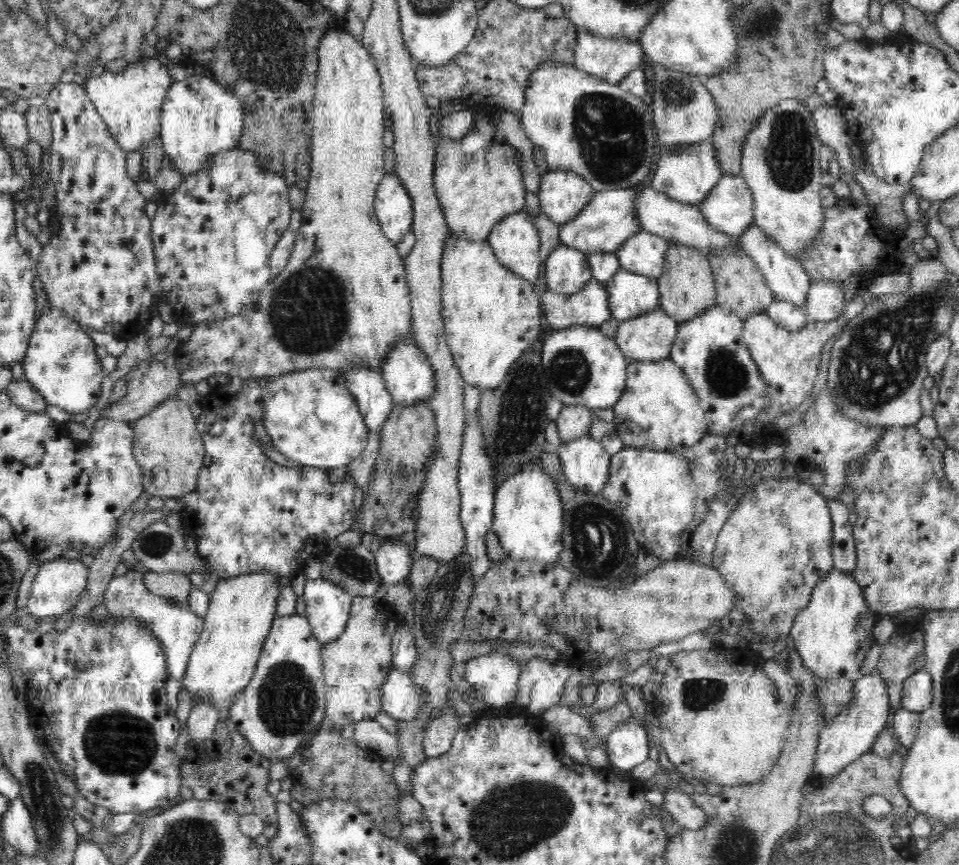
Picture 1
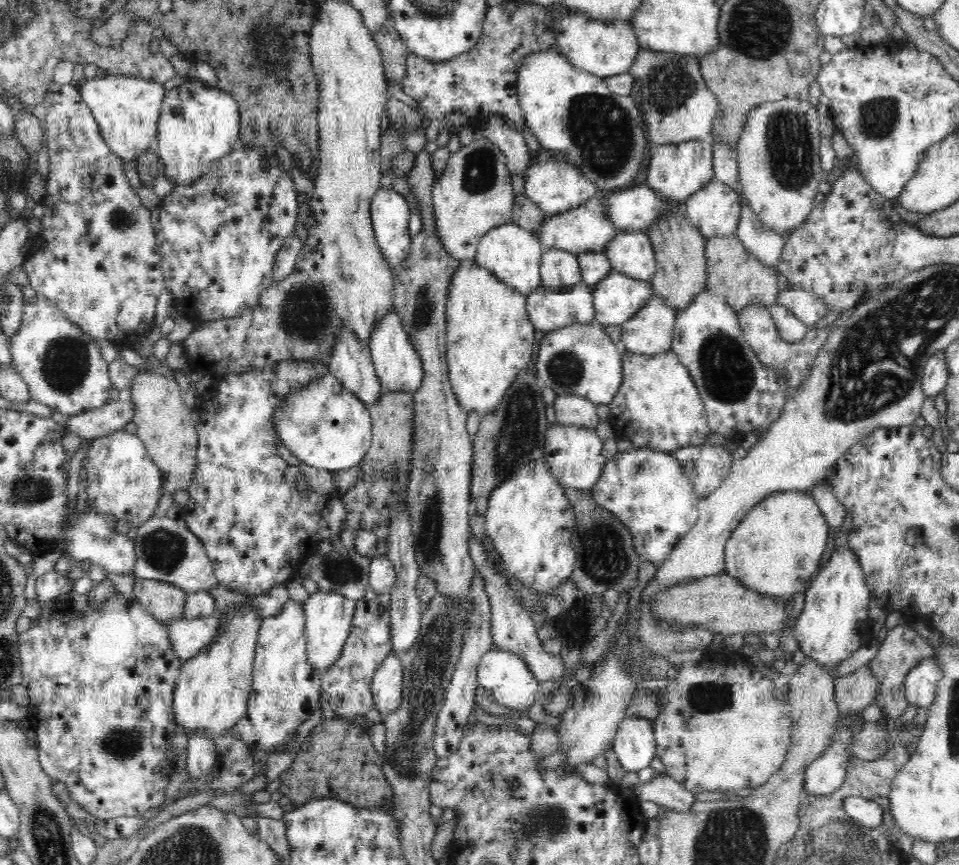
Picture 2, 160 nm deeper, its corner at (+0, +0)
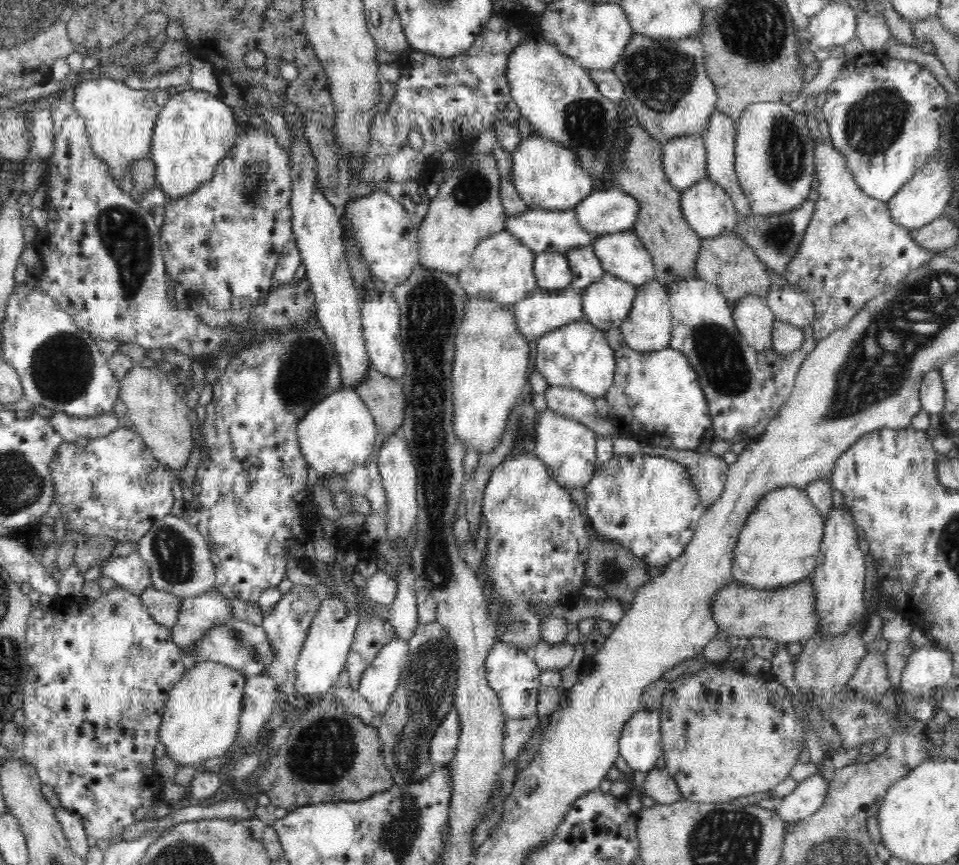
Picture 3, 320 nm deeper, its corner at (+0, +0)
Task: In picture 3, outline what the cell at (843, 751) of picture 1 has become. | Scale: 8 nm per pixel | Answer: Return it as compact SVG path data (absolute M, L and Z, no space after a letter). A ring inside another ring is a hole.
M818 772L807 775L789 795L777 802L778 816L786 826L804 820L823 805L831 778L830 773L825 773L823 777Z

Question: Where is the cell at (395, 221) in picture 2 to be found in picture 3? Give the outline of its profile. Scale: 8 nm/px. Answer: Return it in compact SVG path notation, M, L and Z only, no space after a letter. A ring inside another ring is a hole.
M376 191L348 202L342 215L345 236L356 242L361 261L376 279L402 284L419 264L418 235L403 204L386 191Z

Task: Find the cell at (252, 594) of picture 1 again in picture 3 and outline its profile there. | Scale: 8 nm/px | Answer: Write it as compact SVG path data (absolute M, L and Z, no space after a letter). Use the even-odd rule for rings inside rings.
M213 660L197 661L185 670L183 678L169 692L159 728L159 741L166 747L165 755L172 758L178 767L204 763L226 754L237 738L246 678L239 670Z

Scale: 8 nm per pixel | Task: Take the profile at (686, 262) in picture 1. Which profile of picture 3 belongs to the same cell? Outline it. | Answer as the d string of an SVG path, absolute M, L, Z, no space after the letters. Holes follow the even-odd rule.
M626 120L626 132L628 132L628 144L620 168L613 173L612 186L620 188L622 192L638 201L639 213L632 230L651 254L656 281L664 285L667 290L672 281L684 277L696 277L696 258L703 239L683 217L681 191L674 188L664 174L663 144L648 134L639 120L635 122Z

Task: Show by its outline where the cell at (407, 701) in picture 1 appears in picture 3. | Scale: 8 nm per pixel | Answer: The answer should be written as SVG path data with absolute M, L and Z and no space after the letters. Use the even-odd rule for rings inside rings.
M394 637L368 665L357 691L381 714L392 702L409 654L409 642Z

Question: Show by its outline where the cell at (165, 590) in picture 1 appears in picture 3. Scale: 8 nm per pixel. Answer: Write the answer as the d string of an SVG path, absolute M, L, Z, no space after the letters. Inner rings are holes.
M154 586L144 589L144 592L139 595L149 615L158 624L168 627L176 624L182 597L176 596L171 592L157 589Z

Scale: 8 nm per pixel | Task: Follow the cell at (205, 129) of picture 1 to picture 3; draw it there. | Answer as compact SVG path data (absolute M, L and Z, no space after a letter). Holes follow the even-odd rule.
M193 88L168 99L158 115L148 156L154 162L158 186L168 198L182 198L186 194L192 194L214 176L219 162L228 156L237 140L239 124L236 123L235 117L231 105L226 104L220 96L203 90Z

